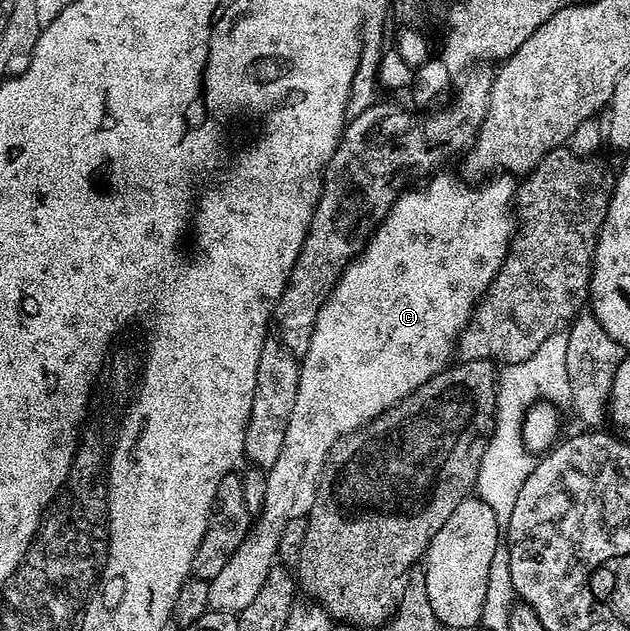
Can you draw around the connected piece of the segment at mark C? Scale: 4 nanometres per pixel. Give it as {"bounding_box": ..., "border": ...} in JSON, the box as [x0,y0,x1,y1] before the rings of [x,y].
{"bounding_box":[208,172,515,615],"border":[[[438,172],[424,184],[402,193],[397,203],[391,208],[389,215],[373,231],[368,242],[364,243],[361,253],[341,273],[340,280],[335,284],[329,298],[323,304],[323,308],[315,320],[311,348],[307,348],[304,358],[299,362],[295,408],[291,408],[291,416],[287,420],[287,432],[283,436],[283,446],[279,448],[279,456],[276,457],[275,464],[266,473],[266,495],[263,496],[261,513],[252,525],[251,536],[245,538],[243,544],[239,544],[239,548],[235,548],[235,552],[229,557],[227,564],[223,564],[219,576],[208,579],[210,610],[238,615],[258,595],[263,580],[266,580],[268,572],[278,561],[277,545],[279,536],[283,536],[283,528],[287,528],[287,524],[291,520],[306,517],[310,508],[315,504],[317,483],[321,481],[321,473],[325,471],[325,461],[329,458],[333,445],[351,431],[358,430],[359,427],[366,426],[368,422],[375,420],[383,411],[400,404],[408,394],[430,382],[435,375],[443,372],[446,366],[454,361],[458,334],[469,322],[469,317],[473,315],[473,307],[477,305],[481,295],[489,289],[489,285],[493,283],[493,278],[500,272],[502,264],[505,263],[505,257],[509,254],[511,239],[515,234],[515,218],[511,213],[511,203],[515,198],[515,182],[510,175],[501,172],[494,177],[497,178],[494,182],[485,182],[482,186],[460,186],[455,175],[445,173]]]}

